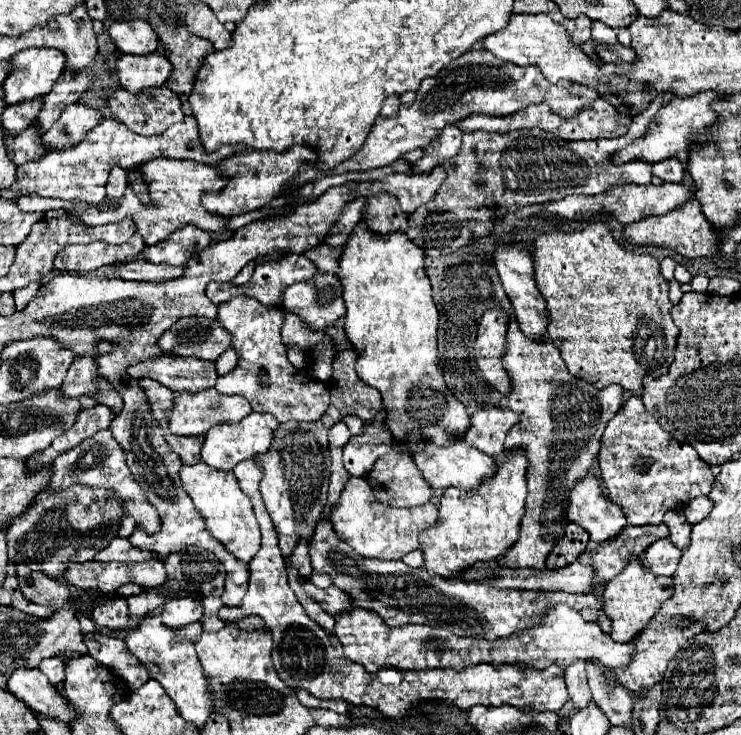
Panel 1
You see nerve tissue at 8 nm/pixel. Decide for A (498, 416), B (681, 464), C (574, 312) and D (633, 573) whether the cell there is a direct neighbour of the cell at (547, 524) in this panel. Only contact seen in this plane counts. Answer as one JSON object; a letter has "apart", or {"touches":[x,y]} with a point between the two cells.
{"A":{"touches":[512,426]},"B":{"touches":[603,433]},"C":{"touches":[577,376]},"D":"apart"}

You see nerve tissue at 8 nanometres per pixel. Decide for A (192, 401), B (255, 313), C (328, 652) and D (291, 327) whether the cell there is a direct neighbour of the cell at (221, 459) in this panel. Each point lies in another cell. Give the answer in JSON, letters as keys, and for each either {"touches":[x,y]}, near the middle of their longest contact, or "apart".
{"A":{"touches":[228,422]},"B":{"touches":[269,414]},"C":{"touches":[242,461]},"D":"apart"}

